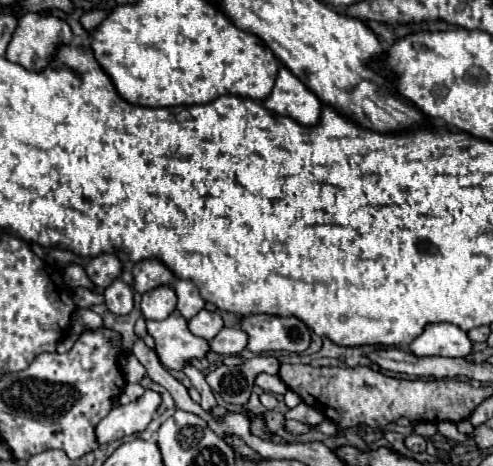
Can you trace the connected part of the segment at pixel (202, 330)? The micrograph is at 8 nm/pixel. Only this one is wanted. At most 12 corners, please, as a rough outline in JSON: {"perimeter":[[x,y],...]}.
{"perimeter":[[202,310],[188,320],[190,332],[212,340],[224,326],[216,312]]}

